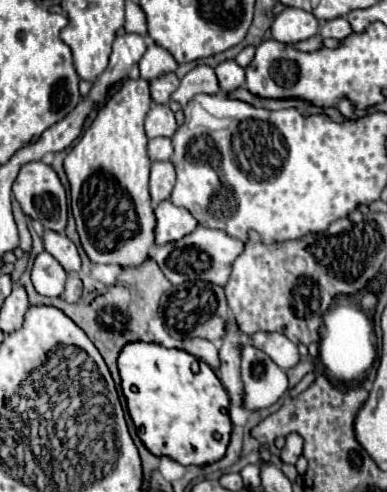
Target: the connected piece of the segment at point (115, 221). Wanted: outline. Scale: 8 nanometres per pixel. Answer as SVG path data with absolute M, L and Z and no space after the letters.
M125 79L65 157L63 167L71 185L71 209L77 233L93 263L137 267L155 245L155 213L149 197L151 161L143 129L151 103L147 81Z

